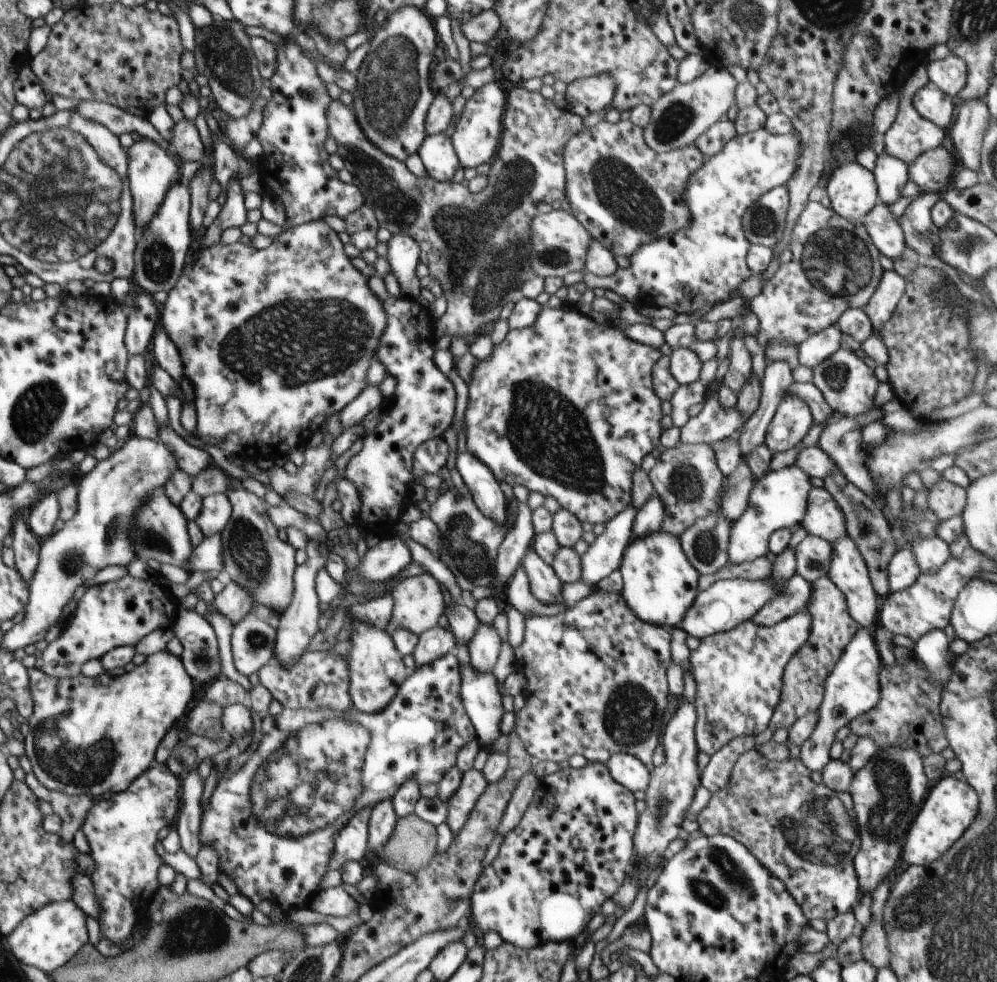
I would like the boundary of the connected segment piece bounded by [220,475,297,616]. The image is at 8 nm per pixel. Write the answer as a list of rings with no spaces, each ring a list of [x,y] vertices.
[[[229,475],[228,478],[230,478],[230,490],[225,495],[232,506],[232,515],[220,534],[224,571],[230,575],[233,582],[246,588],[250,596],[254,596],[252,600],[255,604],[268,606],[280,616],[288,608],[294,594],[293,577],[297,566],[295,562],[297,550],[278,538],[278,529],[270,520],[265,500],[246,490],[240,480]]]

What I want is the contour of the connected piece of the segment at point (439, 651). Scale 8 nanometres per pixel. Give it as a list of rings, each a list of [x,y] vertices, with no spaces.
[[[443,622],[435,628],[426,630],[423,634],[418,635],[418,643],[412,654],[416,661],[415,668],[426,664],[431,665],[434,660],[455,651],[457,644],[454,634]]]

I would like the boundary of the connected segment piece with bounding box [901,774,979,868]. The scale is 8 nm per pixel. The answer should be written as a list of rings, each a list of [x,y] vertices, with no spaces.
[[[947,774],[931,785],[928,795],[912,822],[901,857],[908,865],[925,866],[939,860],[966,833],[979,812],[978,794],[960,775]]]

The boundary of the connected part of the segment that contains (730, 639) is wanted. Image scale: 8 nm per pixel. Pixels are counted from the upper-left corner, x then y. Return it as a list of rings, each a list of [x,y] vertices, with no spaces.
[[[808,608],[775,626],[758,626],[748,620],[733,630],[700,639],[699,647],[690,650],[690,673],[696,682],[698,752],[712,756],[734,738],[756,737],[767,729],[780,702],[786,664],[808,640],[810,622]]]

